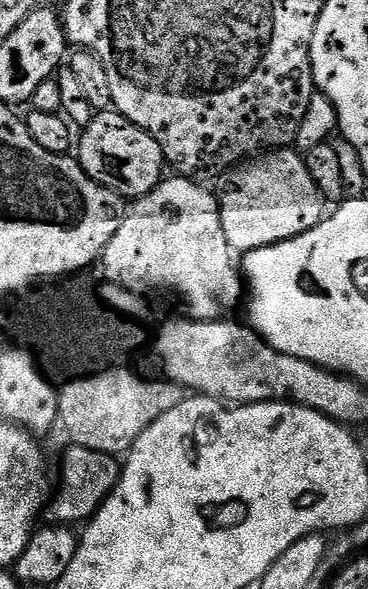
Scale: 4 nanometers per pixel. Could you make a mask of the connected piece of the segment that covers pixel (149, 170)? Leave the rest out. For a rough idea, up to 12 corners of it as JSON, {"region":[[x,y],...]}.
{"region":[[98,110],[75,158],[100,187],[136,201],[166,161],[148,135]]}

